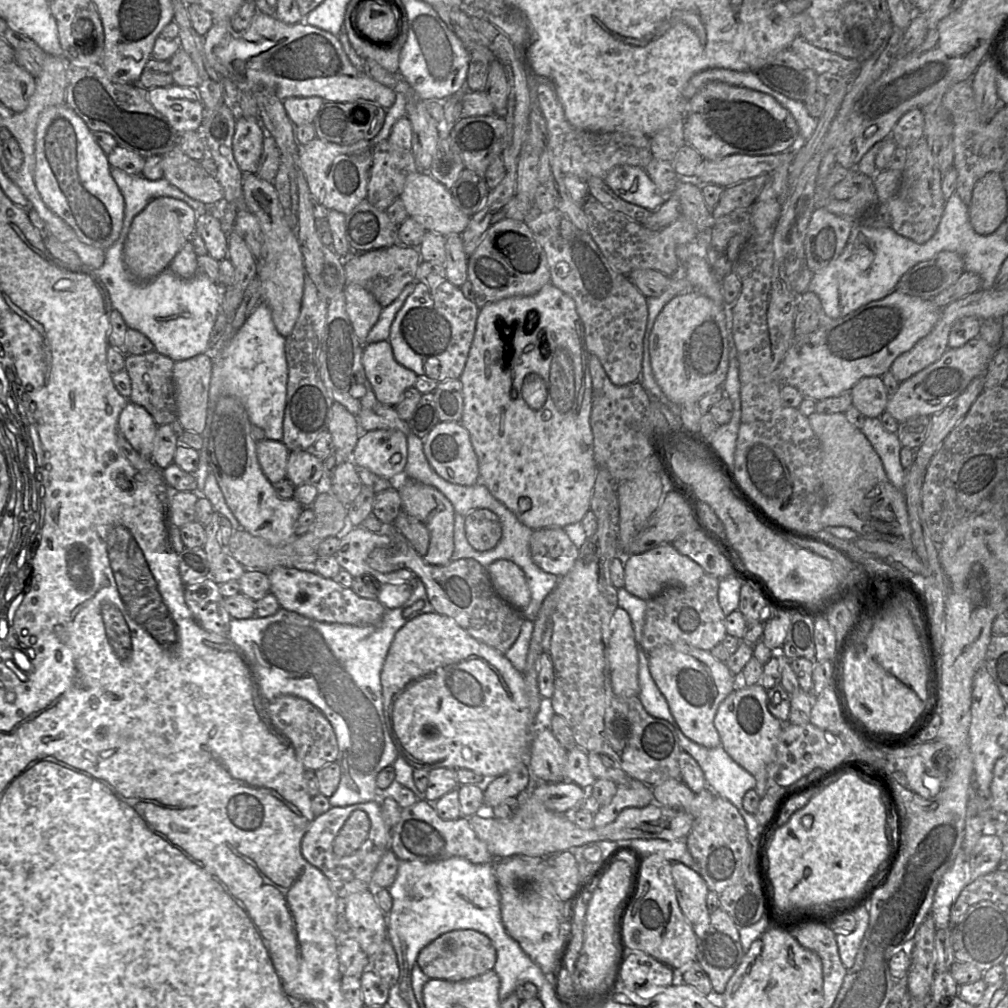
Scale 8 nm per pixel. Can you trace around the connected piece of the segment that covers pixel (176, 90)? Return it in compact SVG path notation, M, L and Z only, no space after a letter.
M177 85L151 88L148 99L179 133L200 132L205 109L194 89Z

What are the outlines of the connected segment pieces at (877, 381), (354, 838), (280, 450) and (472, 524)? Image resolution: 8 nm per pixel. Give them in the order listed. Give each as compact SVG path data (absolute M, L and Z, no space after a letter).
M864 377L853 386L850 393L852 405L865 418L879 418L885 411L889 395L882 377Z
M362 810L350 814L333 841L333 852L339 857L352 855L368 837L370 820Z
M264 438L257 442L256 453L264 475L272 484L286 478L290 451L282 441Z
M476 509L465 516L465 535L473 549L489 551L502 537L500 519L489 509Z

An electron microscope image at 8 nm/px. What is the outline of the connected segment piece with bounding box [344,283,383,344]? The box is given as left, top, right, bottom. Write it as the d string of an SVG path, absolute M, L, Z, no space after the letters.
M347 284L344 288L344 295L346 312L353 326L355 335L361 344L368 344L365 343L366 337L379 319L383 307L370 292L357 284Z

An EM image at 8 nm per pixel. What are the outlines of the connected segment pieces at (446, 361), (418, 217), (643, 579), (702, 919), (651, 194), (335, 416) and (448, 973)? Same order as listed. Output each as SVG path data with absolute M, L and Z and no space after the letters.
M445 278L418 280L413 292L397 312L390 328L388 342L391 344L395 360L417 376L434 379L438 383L459 379L474 338L479 310L474 301L464 296L460 287L453 285Z
M417 172L411 175L405 183L399 199L405 206L408 218L415 220L426 231L435 232L443 236L461 235L471 218L457 207L451 191L436 181L429 172Z
M671 543L656 546L643 553L626 555L624 559L624 588L633 596L643 600L650 600L666 587L694 585L704 574L705 571L700 565L679 553Z
M671 862L671 873L678 904L699 939L710 921L706 907L708 887L698 872L680 862Z
M615 166L606 175L605 181L621 199L650 211L657 210L666 200L645 168L639 166Z
M334 401L327 431L332 436L333 453L337 465L346 460L351 460L361 433L357 417L351 414L342 404Z
M453 930L442 934L418 954L417 965L430 979L463 981L475 978L493 970L496 962L496 950L491 940L484 934L472 930Z

